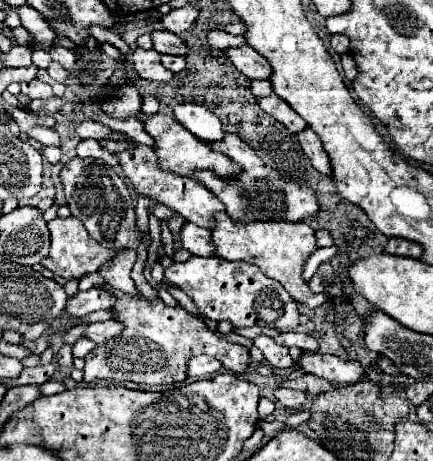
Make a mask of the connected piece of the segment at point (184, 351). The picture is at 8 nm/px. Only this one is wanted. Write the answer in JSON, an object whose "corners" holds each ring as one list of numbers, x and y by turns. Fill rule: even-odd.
{"corners":[[104,286,104,290,118,296,118,304,114,310,118,312,116,320,120,320,126,330,116,336,114,340,108,340,106,344,96,346,86,358,84,366,84,382,108,382,108,384,122,384,122,382,138,382,148,386,170,386,176,382,186,380,184,370,186,362,192,356,208,354,224,364,230,372,242,376,250,368,250,350,246,346,228,342,220,338,214,330,210,330,202,320,188,314,184,308,176,306,170,308,162,300,156,304,150,304,146,298,134,298,128,294,122,294,118,290,112,290,110,286]]}

